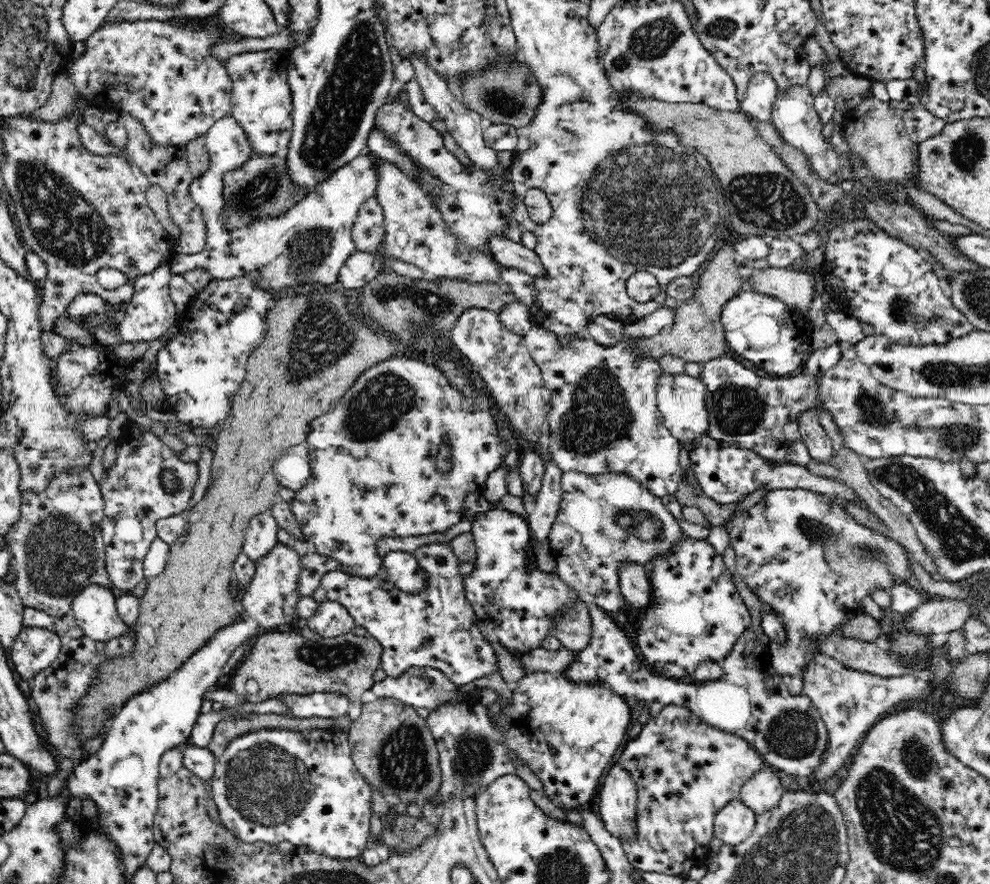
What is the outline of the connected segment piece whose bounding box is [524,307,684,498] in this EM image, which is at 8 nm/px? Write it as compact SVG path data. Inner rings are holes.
M659 308L638 320L628 320L623 325L621 339L614 344L600 344L587 334L556 335L538 323L525 334L525 343L533 361L541 367L548 401L548 452L562 472L575 471L584 475L621 473L643 483L651 494L660 498L674 495L684 478L679 463L679 441L664 427L664 417L657 407L656 383L663 370L652 356L636 355L632 344L658 334L673 320L675 309Z

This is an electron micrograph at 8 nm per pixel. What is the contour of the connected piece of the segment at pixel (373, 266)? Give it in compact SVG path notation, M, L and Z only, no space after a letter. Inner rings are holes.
M354 251L340 267L338 280L348 292L361 289L379 275L382 259L376 253Z

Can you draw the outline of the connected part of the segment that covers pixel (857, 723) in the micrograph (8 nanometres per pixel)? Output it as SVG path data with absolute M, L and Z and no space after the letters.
M821 651L807 660L802 679L803 693L812 699L828 727L828 749L824 752L823 764L811 775L817 782L840 775L843 764L850 758L850 752L856 748L857 740L864 736L880 714L898 704L908 706L920 702L934 706L934 693L928 683L918 677L904 675L882 678L876 673L852 670Z

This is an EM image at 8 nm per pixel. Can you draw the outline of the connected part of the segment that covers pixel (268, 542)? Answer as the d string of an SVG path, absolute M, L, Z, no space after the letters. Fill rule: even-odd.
M270 511L256 513L248 521L242 555L256 564L277 542L277 522Z

